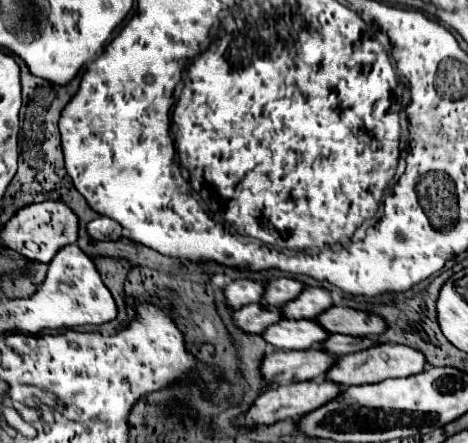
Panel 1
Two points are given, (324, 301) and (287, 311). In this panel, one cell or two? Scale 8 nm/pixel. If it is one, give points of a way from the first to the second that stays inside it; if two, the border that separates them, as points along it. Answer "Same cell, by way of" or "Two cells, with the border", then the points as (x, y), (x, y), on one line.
Same cell, by way of (308, 296)

